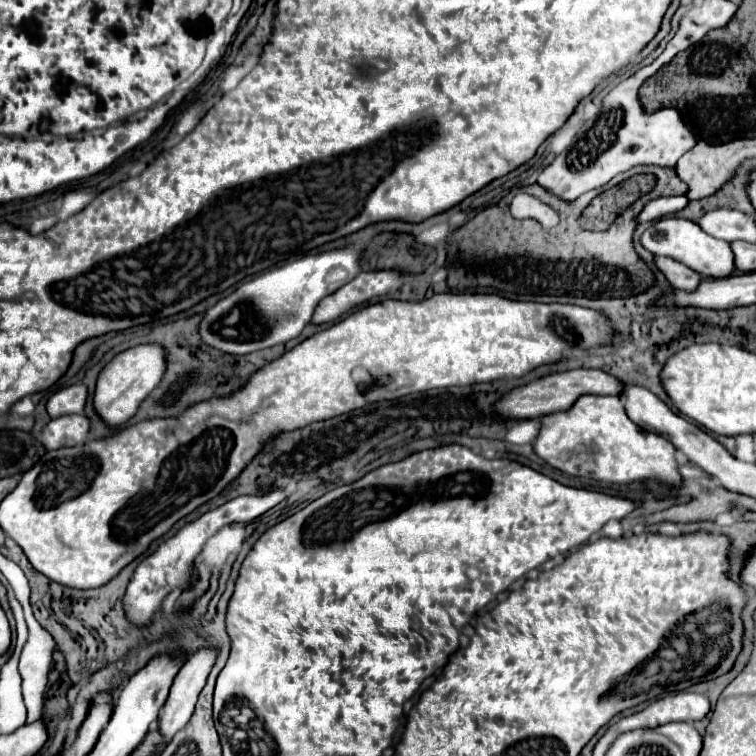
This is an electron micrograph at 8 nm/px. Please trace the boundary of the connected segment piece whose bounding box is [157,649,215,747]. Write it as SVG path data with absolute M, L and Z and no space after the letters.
M199 649L195 655L191 655L183 669L177 673L169 697L165 705L161 707L159 719L157 719L157 731L163 739L163 747L173 739L173 735L189 723L195 701L205 687L207 675L215 663L215 651L213 649Z

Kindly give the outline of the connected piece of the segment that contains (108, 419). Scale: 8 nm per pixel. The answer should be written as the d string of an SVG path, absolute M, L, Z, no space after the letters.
M153 343L135 345L131 349L121 351L115 355L99 373L97 387L93 395L93 409L103 419L107 427L121 427L125 425L135 413L139 403L153 393L153 387L157 389L161 383L161 377L165 375L165 353L157 349Z

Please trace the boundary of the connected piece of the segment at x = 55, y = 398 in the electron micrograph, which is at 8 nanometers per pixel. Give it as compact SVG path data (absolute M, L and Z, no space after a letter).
M73 383L69 387L59 389L53 393L47 401L47 413L49 417L61 417L71 413L83 413L87 399L87 387L83 383Z

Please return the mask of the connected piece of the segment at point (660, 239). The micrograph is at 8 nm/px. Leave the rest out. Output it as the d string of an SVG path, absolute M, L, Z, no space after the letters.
M679 217L659 219L643 233L641 245L657 257L671 257L675 261L685 263L687 267L701 273L705 279L723 279L733 275L735 271L735 257L733 257L731 245L727 241L709 237L697 223L689 219L679 219Z

